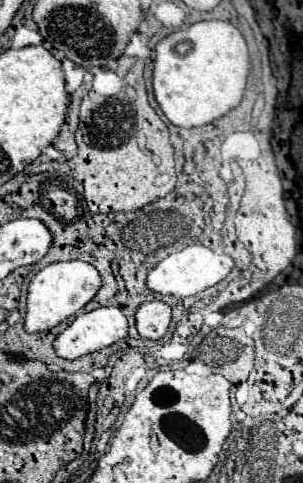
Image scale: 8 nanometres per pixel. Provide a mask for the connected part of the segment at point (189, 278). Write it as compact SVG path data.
M189 245L177 253L167 255L161 263L157 263L149 273L147 273L147 289L151 289L153 293L161 293L161 295L173 295L173 297L191 297L197 295L209 287L213 287L215 283L219 283L221 279L225 279L233 269L233 259L211 251L203 245Z

